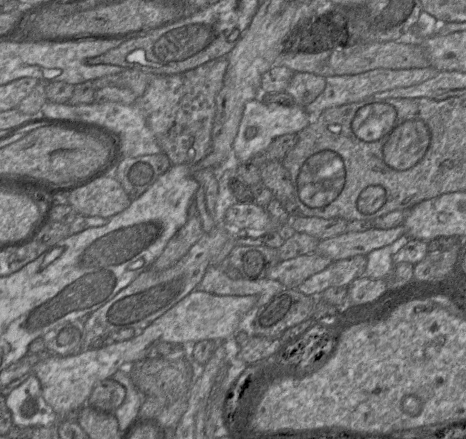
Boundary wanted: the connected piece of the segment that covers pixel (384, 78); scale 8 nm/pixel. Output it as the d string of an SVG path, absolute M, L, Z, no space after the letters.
M433 67L410 69L374 69L356 75L326 77L323 92L305 107L307 113L316 116L324 110L344 104L361 102L375 93L398 87L410 87L434 77L439 71Z

